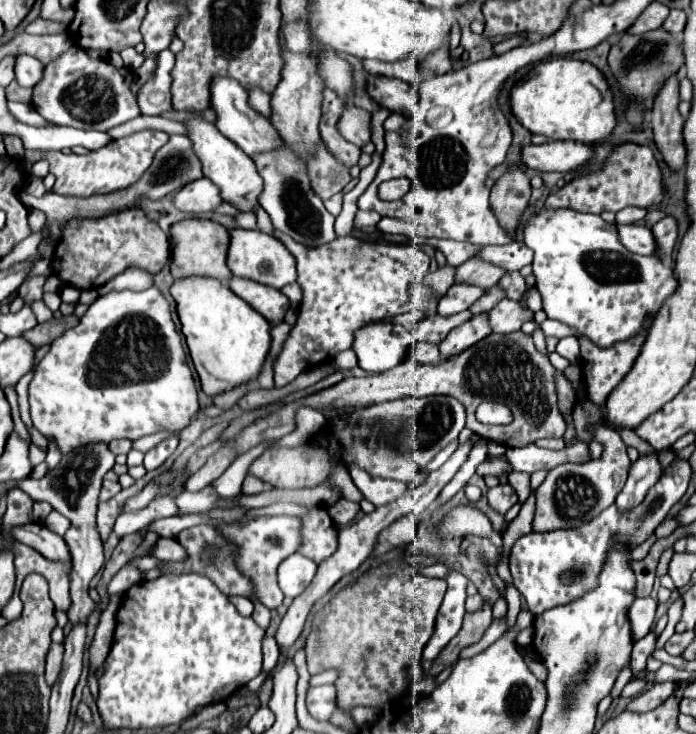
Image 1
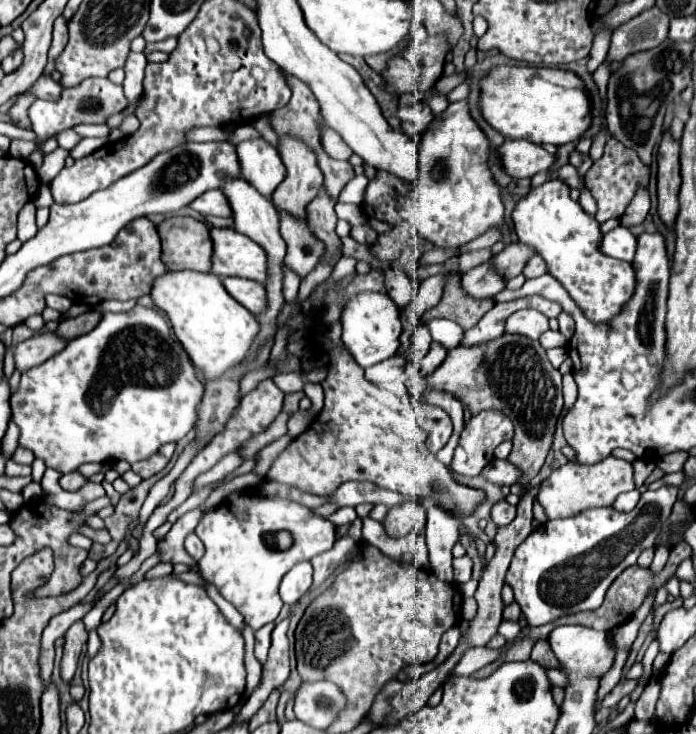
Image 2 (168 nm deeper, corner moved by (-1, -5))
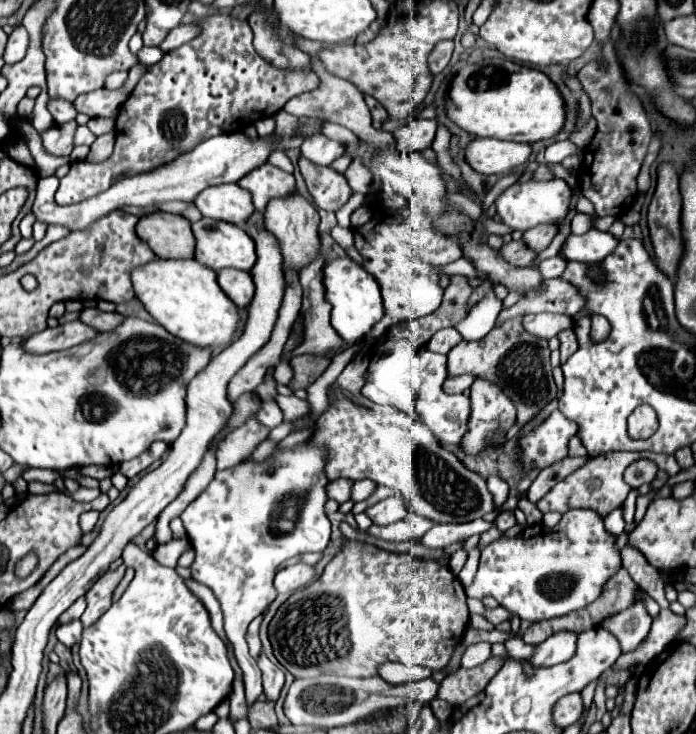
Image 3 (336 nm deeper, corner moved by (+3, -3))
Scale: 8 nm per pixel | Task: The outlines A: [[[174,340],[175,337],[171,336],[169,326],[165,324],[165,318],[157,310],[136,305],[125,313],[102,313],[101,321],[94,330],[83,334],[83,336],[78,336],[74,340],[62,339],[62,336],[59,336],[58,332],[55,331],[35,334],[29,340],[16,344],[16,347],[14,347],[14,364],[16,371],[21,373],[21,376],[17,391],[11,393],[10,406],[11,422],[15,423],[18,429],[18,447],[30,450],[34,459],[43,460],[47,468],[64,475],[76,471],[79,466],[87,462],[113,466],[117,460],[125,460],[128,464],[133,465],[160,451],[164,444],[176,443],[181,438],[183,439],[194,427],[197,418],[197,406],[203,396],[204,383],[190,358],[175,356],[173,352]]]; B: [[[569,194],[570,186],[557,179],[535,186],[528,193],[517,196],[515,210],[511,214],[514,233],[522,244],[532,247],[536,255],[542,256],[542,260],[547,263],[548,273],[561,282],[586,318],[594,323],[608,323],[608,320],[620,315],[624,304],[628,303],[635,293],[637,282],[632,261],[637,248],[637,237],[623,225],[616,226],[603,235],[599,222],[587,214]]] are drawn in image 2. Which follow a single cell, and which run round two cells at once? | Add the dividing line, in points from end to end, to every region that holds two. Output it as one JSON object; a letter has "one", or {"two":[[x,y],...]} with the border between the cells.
{"A":{"two":[[70,340],[63,349],[41,363],[19,372]]},"B":{"two":[[603,235],[599,242],[600,250],[606,255],[631,263]]}}

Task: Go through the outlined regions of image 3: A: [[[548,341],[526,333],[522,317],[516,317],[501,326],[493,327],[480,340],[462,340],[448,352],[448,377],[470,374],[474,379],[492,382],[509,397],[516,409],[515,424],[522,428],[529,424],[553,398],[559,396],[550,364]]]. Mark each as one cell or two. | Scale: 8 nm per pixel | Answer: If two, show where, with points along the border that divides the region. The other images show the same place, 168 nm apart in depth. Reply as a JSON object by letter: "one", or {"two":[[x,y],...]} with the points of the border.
{"A":"one"}

